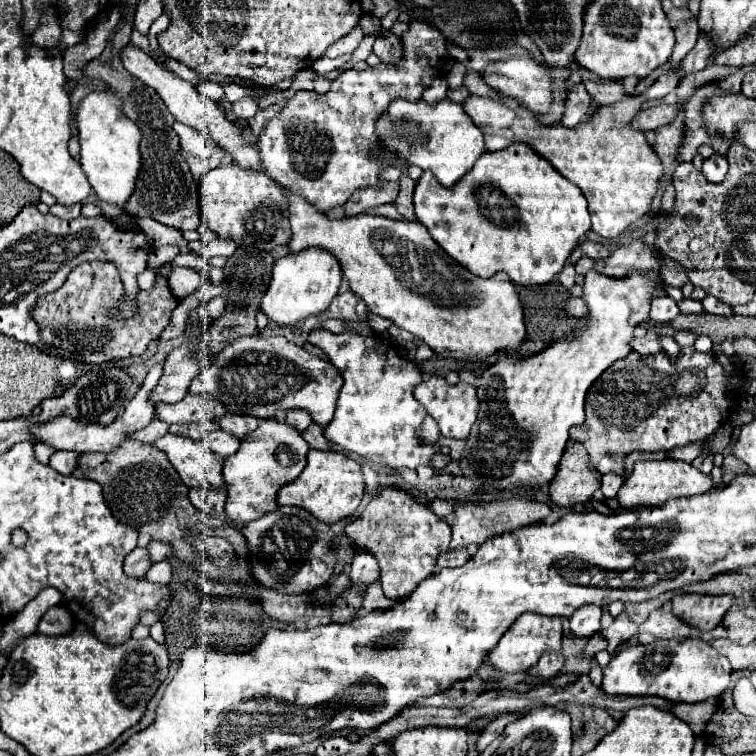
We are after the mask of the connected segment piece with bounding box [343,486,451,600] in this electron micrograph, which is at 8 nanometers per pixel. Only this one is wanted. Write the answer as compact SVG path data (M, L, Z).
M381 486L363 514L347 524L343 532L357 550L365 550L377 558L383 592L391 600L409 596L425 578L429 578L437 564L439 550L449 548L451 542L451 528L443 518L435 516L435 512L419 502L417 496L393 486Z

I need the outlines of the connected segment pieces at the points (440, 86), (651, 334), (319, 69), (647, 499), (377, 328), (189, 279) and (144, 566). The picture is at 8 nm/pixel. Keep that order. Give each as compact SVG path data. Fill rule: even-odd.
M439 76L423 90L421 98L425 102L437 102L437 100L441 100L445 96L445 92L447 92L447 80L445 80L445 76Z
M647 330L647 334L643 338L633 338L633 342L629 342L631 350L641 354L641 356L647 356L647 354L655 354L661 350L661 344L657 340L657 334L655 330Z
M345 54L335 59L330 59L326 56L322 56L313 62L312 68L319 75L326 75L328 72L340 68L344 63L349 61L350 58L350 54Z
M653 460L653 462L635 462L631 476L621 486L617 498L621 508L625 510L639 510L647 506L661 506L673 496L697 496L713 488L711 476L703 474L691 464L679 460Z
M367 311L367 318L372 330L379 333L385 332L392 324L390 320L375 315L370 311Z
M173 266L167 278L169 278L169 286L171 286L173 294L179 300L197 292L199 286L203 284L203 278L193 268L185 268L185 266Z
M135 548L127 558L125 558L125 574L131 578L141 578L147 574L147 570L151 568L151 560L149 560L149 550L147 548Z

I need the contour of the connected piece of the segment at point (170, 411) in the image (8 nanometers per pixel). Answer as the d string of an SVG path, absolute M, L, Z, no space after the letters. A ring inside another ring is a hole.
M187 394L177 404L157 404L155 406L155 416L167 424L193 424L199 420L215 420L225 414L227 412L225 412L225 406L221 406L221 402L211 400L211 398L193 396L193 394Z

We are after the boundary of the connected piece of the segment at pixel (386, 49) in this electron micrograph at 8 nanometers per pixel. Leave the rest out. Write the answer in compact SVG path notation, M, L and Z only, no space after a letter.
M385 30L385 36L375 40L373 52L375 52L383 62L397 64L397 62L401 60L401 40L399 40L397 36L393 36L389 30Z

